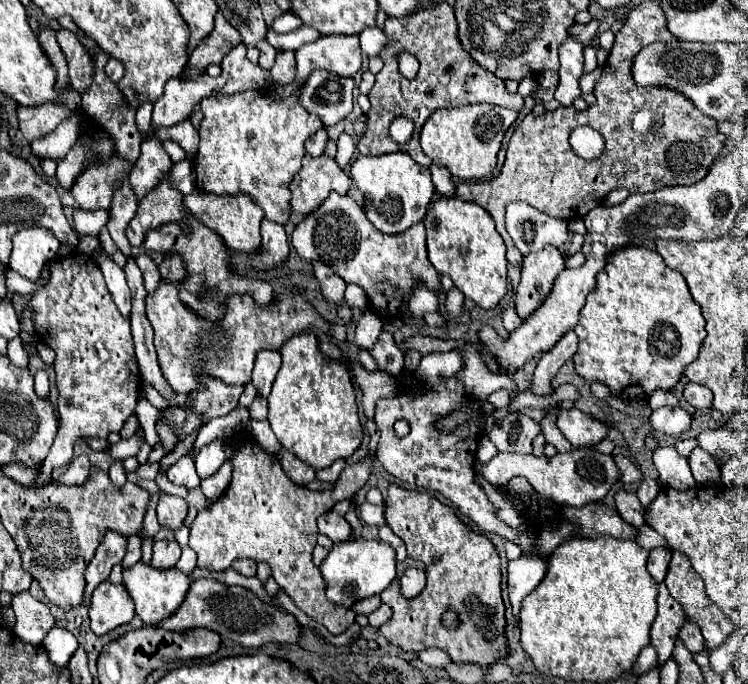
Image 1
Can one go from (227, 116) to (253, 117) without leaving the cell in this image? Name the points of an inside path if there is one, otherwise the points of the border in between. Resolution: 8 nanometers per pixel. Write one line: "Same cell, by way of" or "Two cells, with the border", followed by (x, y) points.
Same cell, by way of (232, 107), (239, 113), (250, 125)

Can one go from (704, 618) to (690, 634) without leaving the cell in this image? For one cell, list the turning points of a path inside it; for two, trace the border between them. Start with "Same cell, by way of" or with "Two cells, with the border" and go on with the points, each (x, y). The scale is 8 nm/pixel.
Two cells, with the border (686, 617), (693, 624), (696, 624), (698, 625), (698, 627), (700, 627), (702, 635), (705, 639), (705, 648)

